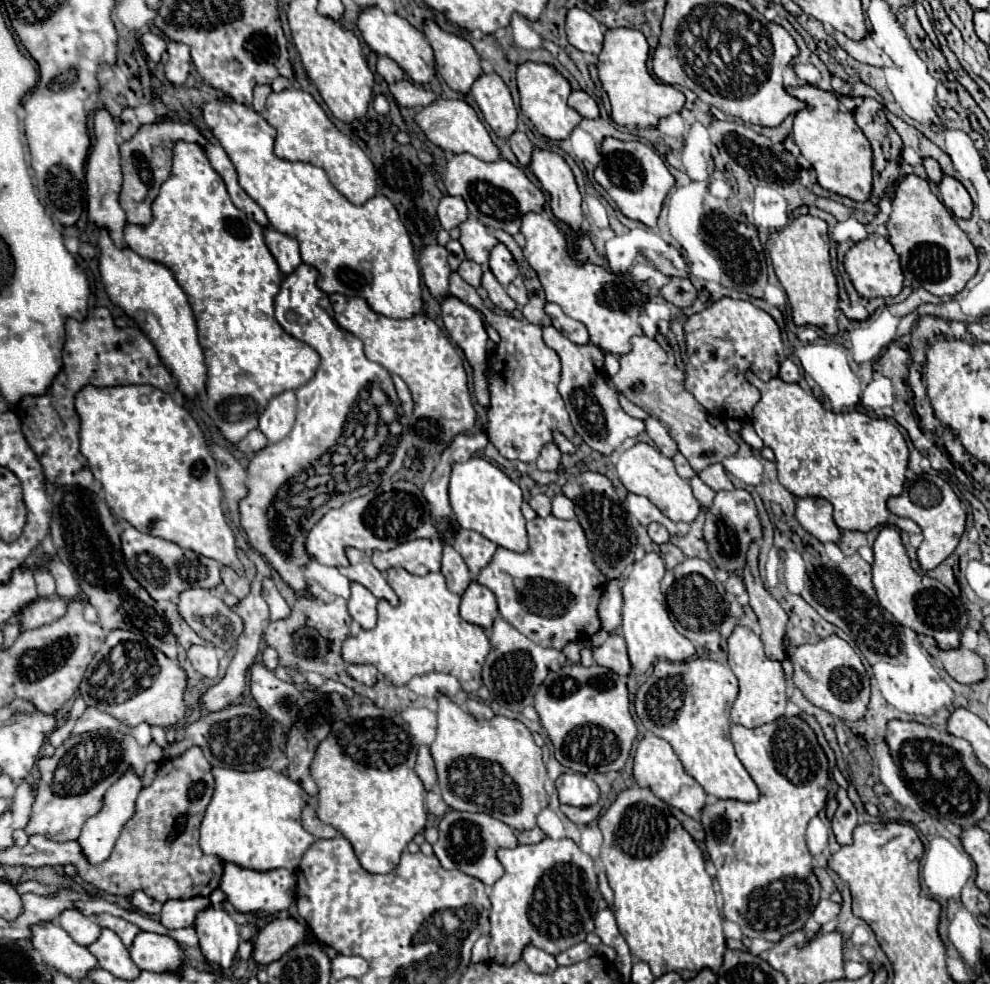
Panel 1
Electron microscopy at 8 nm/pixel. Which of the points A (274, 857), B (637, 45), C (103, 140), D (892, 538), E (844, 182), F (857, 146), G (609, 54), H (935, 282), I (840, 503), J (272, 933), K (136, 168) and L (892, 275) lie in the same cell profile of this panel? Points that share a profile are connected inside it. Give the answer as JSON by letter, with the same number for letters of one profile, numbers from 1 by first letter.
{"A":1,"B":2,"C":3,"D":4,"E":5,"F":5,"G":2,"H":6,"I":7,"J":8,"K":9,"L":10}

